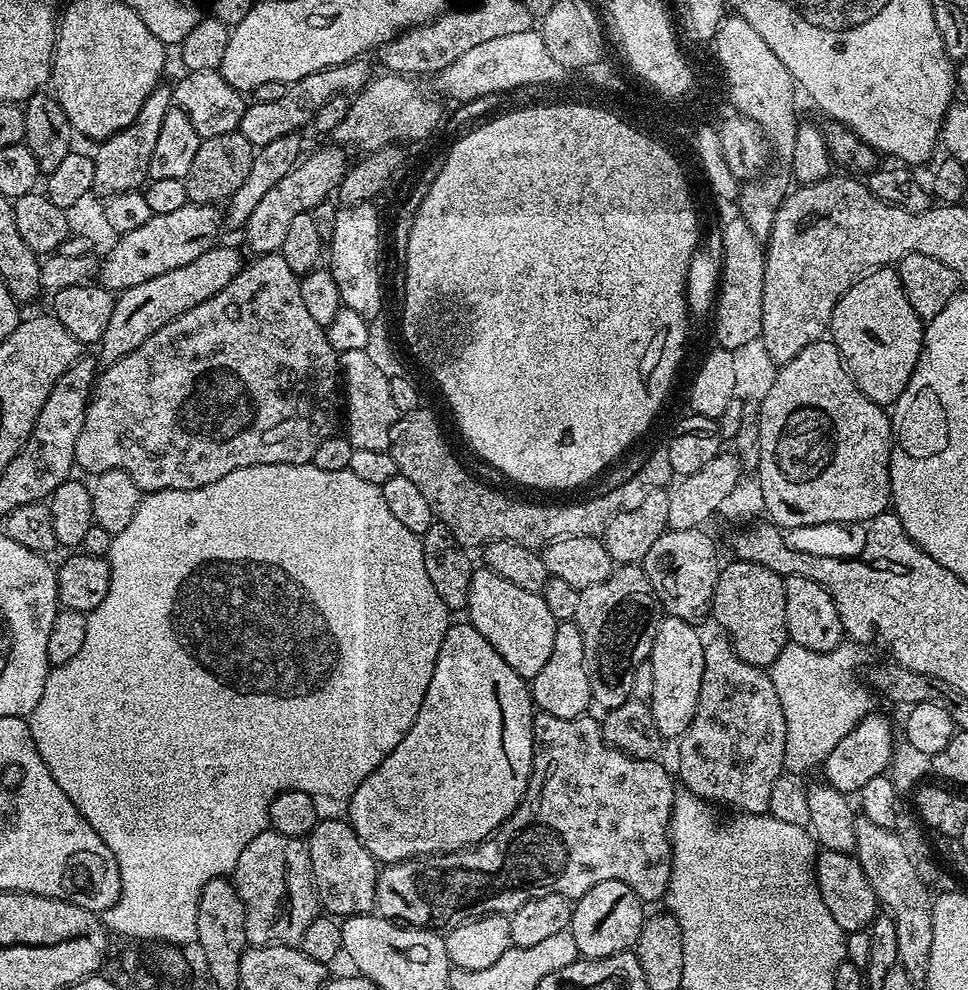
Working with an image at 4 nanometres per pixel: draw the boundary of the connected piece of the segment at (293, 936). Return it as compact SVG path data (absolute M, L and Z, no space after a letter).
M266 830L242 850L236 863L234 873L236 892L242 898L244 907L244 938L249 945L286 944L299 945L302 934L306 934L306 926L314 922L318 914L318 901L316 887L312 884L312 871L310 870L310 854L307 843L299 836L287 836Z

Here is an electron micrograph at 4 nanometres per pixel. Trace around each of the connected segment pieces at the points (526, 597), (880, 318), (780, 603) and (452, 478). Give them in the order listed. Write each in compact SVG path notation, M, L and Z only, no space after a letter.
M487 566L477 567L470 578L470 594L466 609L467 623L476 628L478 634L482 634L482 638L486 638L486 642L490 642L494 650L498 650L498 654L502 654L506 666L513 668L525 682L533 680L538 670L546 666L550 658L550 650L554 650L554 630L558 623L558 616L552 613L551 606L543 600L544 598L539 592L522 590L522 586L514 586L514 582L506 582L506 578L502 578Z
M889 266L866 274L840 296L832 315L830 339L862 394L876 404L891 406L906 390L911 368L918 366L924 348L924 325L910 306L910 298L906 298L899 271Z
M733 559L731 563L725 563L720 569L720 577L712 595L711 615L716 615L717 622L724 627L723 635L732 641L733 650L741 658L753 664L755 668L767 669L790 643L786 626L785 577L774 574L774 570L766 570L766 566L758 566L754 562Z
M427 406L415 408L412 412L400 414L393 424L390 451L396 471L401 476L410 478L414 486L426 498L430 505L433 517L439 523L446 525L452 531L454 538L463 548L469 550L483 549L489 544L505 540L506 542L518 542L522 546L533 550L539 550L551 540L558 539L559 536L598 536L603 537L607 524L620 511L634 510L636 506L645 498L650 490L655 488L667 489L673 483L674 473L670 466L670 458L667 451L656 452L648 461L644 460L642 467L637 470L628 482L623 482L616 489L601 491L600 496L592 496L589 500L580 500L577 504L531 504L528 500L515 500L512 496L507 496L499 487L492 487L484 484L475 478L465 466L459 455L452 453L452 448L448 445L448 440L444 437L444 432L440 429L440 424L436 421L436 416Z

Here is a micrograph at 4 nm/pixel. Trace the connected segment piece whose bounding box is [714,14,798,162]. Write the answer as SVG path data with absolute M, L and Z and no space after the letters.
M725 15L719 30L716 31L715 44L716 60L720 63L721 70L724 71L722 80L726 85L727 99L730 101L731 107L739 115L750 118L763 130L767 143L775 155L777 152L784 159L784 162L791 161L794 154L794 138L798 127L798 119L796 120L798 85L793 80L790 70L786 70L786 66L782 66L782 62L778 62L778 54L774 54L774 50L770 50L770 46L766 46L766 42L758 35L758 30L754 30L754 26L750 26L750 22L746 22L746 18L741 16Z

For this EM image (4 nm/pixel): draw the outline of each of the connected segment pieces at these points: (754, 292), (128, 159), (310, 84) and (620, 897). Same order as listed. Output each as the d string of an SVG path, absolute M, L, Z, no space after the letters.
M739 214L733 215L733 220L728 220L722 224L720 228L722 236L722 250L724 251L723 276L720 277L719 295L715 300L714 319L716 318L716 341L719 347L733 350L738 346L746 346L747 344L755 344L760 340L760 331L762 330L762 294L764 293L764 254L765 245L756 237L754 230L750 230L750 226L746 226L746 222Z
M161 82L142 102L142 110L138 110L138 118L130 122L118 134L99 141L95 145L96 152L92 156L94 162L94 186L92 192L101 198L117 196L123 192L135 192L148 180L150 158L154 154L154 145L158 142L158 133L162 130L162 121L166 119L168 109L173 107L172 88Z
M367 59L351 60L338 66L330 66L326 70L318 70L314 74L306 74L306 78L298 78L288 85L286 94L275 102L262 102L256 100L245 107L242 122L238 131L250 142L253 149L266 146L266 142L274 142L291 132L299 133L300 128L308 128L312 123L314 114L318 114L323 103L328 102L332 96L343 96L361 92L367 86L370 73L368 73Z
M611 880L598 882L580 899L575 901L572 909L571 933L578 946L581 957L590 960L601 960L619 952L629 951L635 945L638 934L642 930L646 919L645 901L634 894L626 882Z

